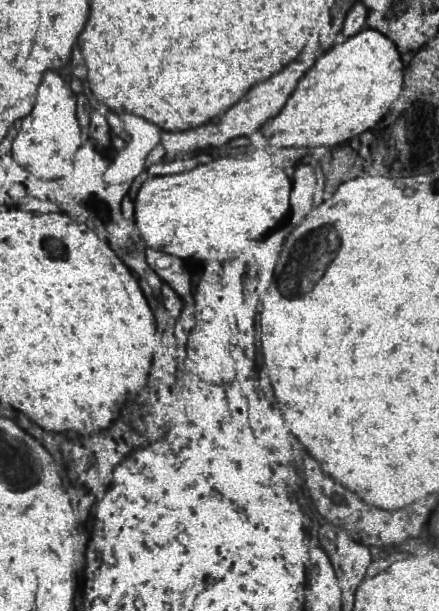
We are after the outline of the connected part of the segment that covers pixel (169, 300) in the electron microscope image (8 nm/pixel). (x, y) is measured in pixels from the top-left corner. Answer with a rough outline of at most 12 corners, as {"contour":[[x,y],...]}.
{"contour":[[162,286],[164,308],[172,318],[180,316],[182,300],[170,286]]}

